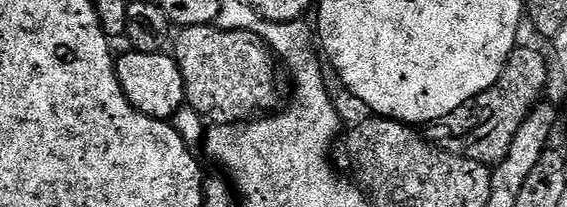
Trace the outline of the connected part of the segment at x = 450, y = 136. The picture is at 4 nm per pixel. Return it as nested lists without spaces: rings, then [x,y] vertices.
[[[515,47],[506,69],[489,90],[460,106],[460,110],[429,125],[428,139],[431,144],[460,158],[474,159],[489,166],[497,166],[506,157],[526,119],[543,103],[545,96],[542,95],[550,80],[550,68],[545,58],[534,48],[522,47]]]

